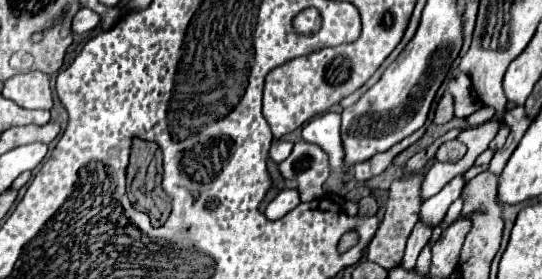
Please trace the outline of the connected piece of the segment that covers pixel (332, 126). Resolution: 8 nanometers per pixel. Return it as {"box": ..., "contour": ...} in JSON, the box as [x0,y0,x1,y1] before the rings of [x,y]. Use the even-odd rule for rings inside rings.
{"box":[302,112,350,182],"contour":[[[324,112],[316,118],[312,118],[304,130],[302,138],[310,144],[320,146],[330,156],[330,166],[340,168],[344,172],[344,182],[350,180],[350,168],[344,162],[344,146],[340,140],[340,114],[336,112]]]}

